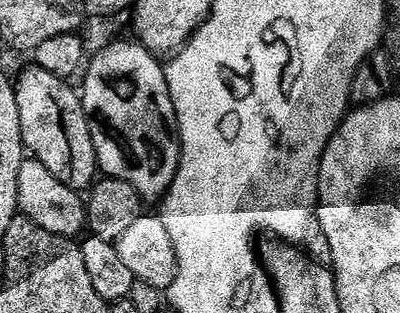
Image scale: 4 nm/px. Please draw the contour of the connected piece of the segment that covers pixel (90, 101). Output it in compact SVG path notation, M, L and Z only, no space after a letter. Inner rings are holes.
M137 41L110 43L93 59L94 56L85 68L86 80L80 86L80 94L92 133L92 145L96 149L99 172L111 179L128 181L143 200L161 200L182 166L182 138L178 132L172 93L168 89L166 67L158 64L161 63L159 56Z

